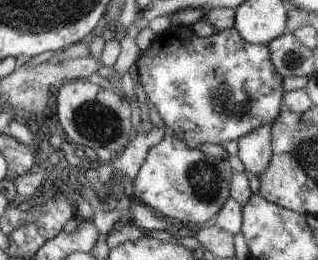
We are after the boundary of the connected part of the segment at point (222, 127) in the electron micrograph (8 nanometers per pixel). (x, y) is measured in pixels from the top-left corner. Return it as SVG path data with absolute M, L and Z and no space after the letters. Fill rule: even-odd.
M170 26L157 34L151 46L139 54L136 65L147 99L155 105L164 124L190 148L205 143L223 146L233 139L238 140L267 123L273 123L285 109L282 100L284 77L272 62L271 48L267 43L250 44L234 27L209 37L199 37L191 27Z

